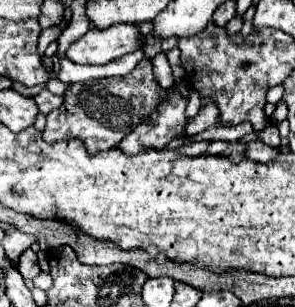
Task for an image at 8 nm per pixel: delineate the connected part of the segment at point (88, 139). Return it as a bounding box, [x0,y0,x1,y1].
[42,59,166,155]

